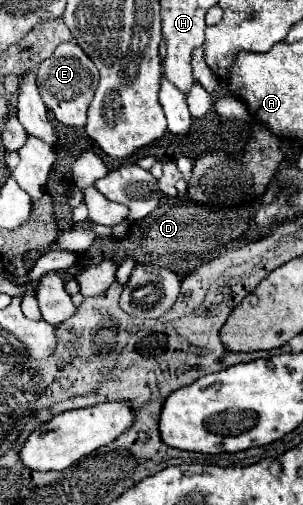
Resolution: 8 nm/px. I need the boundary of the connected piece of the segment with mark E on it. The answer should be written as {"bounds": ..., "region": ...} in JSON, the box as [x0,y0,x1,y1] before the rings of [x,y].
{"bounds":[36,42,98,126],"region":[[[64,42],[56,48],[56,52],[44,60],[38,66],[36,72],[36,86],[38,92],[52,114],[56,114],[56,120],[64,126],[86,126],[86,112],[88,104],[94,98],[94,90],[98,86],[98,70],[94,62],[84,54],[84,50],[74,42]]]}

